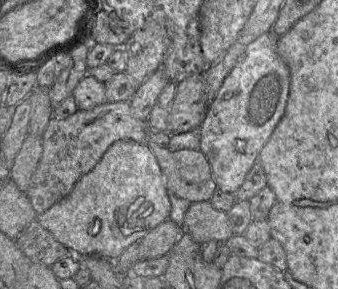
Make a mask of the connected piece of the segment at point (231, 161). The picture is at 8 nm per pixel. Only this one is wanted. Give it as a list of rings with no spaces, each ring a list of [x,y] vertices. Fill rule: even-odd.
[[[270,31],[247,46],[244,55],[226,76],[215,99],[209,104],[206,117],[199,128],[199,149],[207,157],[217,187],[222,191],[233,194],[237,192],[285,112],[290,91],[290,71],[277,51],[278,38]]]

